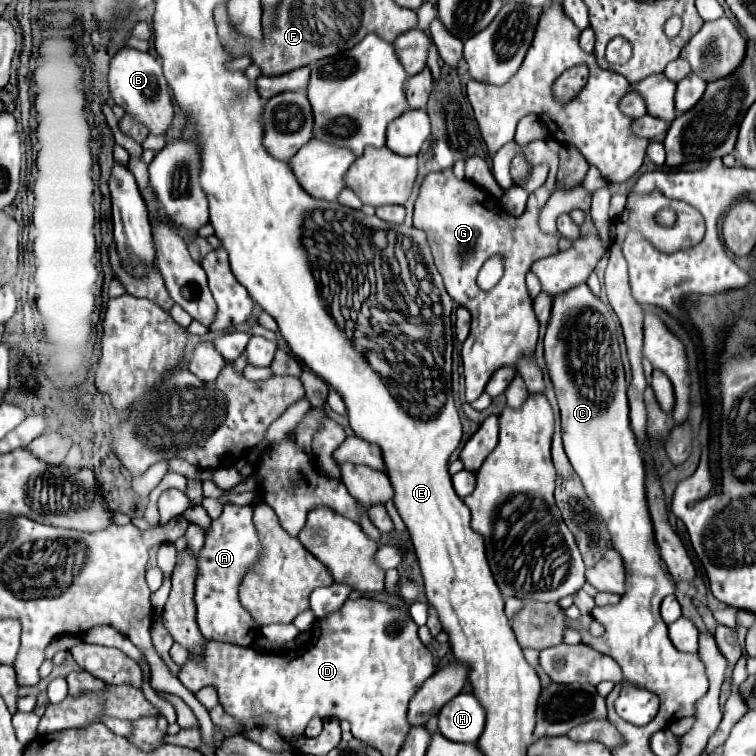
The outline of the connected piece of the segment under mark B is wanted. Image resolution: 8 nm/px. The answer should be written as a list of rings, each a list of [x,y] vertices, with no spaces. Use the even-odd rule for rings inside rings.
[[[121,49],[111,59],[109,67],[109,89],[111,97],[119,107],[125,109],[135,121],[143,123],[151,135],[167,135],[173,123],[173,101],[169,93],[169,83],[165,81],[161,63],[151,53],[143,53],[137,49]]]

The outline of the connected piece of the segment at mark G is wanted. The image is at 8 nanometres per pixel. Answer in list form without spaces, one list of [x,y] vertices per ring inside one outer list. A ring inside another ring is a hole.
[[[451,169],[429,173],[421,183],[413,225],[427,233],[435,267],[439,269],[451,299],[473,313],[471,333],[461,349],[467,403],[473,403],[483,393],[493,371],[505,365],[517,367],[521,353],[531,355],[535,351],[539,321],[533,311],[533,299],[527,291],[526,274],[537,259],[559,251],[559,235],[545,235],[537,227],[537,215],[547,199],[547,189],[539,187],[529,195],[525,213],[521,217],[511,217],[501,207],[497,209],[495,199],[487,191],[481,191],[471,181],[459,181]],[[495,255],[501,257],[505,275],[491,293],[483,293],[475,283],[477,271]]]

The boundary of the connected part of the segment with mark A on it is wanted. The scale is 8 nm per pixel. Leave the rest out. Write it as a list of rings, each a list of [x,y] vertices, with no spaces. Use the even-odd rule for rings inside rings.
[[[227,505],[219,519],[211,523],[211,533],[205,535],[205,547],[199,557],[199,577],[195,581],[195,605],[197,605],[197,623],[205,639],[235,643],[235,645],[253,645],[259,637],[257,623],[241,607],[237,589],[247,573],[249,565],[257,559],[259,539],[251,521],[253,507]]]

